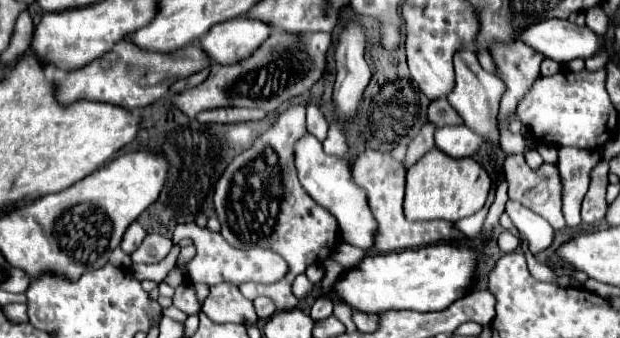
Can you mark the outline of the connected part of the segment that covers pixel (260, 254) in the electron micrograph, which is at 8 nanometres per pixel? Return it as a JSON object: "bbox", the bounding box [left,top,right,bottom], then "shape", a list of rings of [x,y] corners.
{"bbox":[178,224,288,286],"shape":[[[188,224],[186,226],[186,238],[190,238],[196,246],[196,256],[192,262],[186,266],[178,266],[180,272],[190,280],[190,282],[204,282],[204,284],[220,284],[220,282],[230,282],[234,286],[240,286],[244,282],[258,282],[258,284],[274,284],[282,278],[282,274],[288,272],[286,260],[266,248],[234,248],[230,246],[220,232],[210,232],[208,228],[200,228],[198,224]]]}

